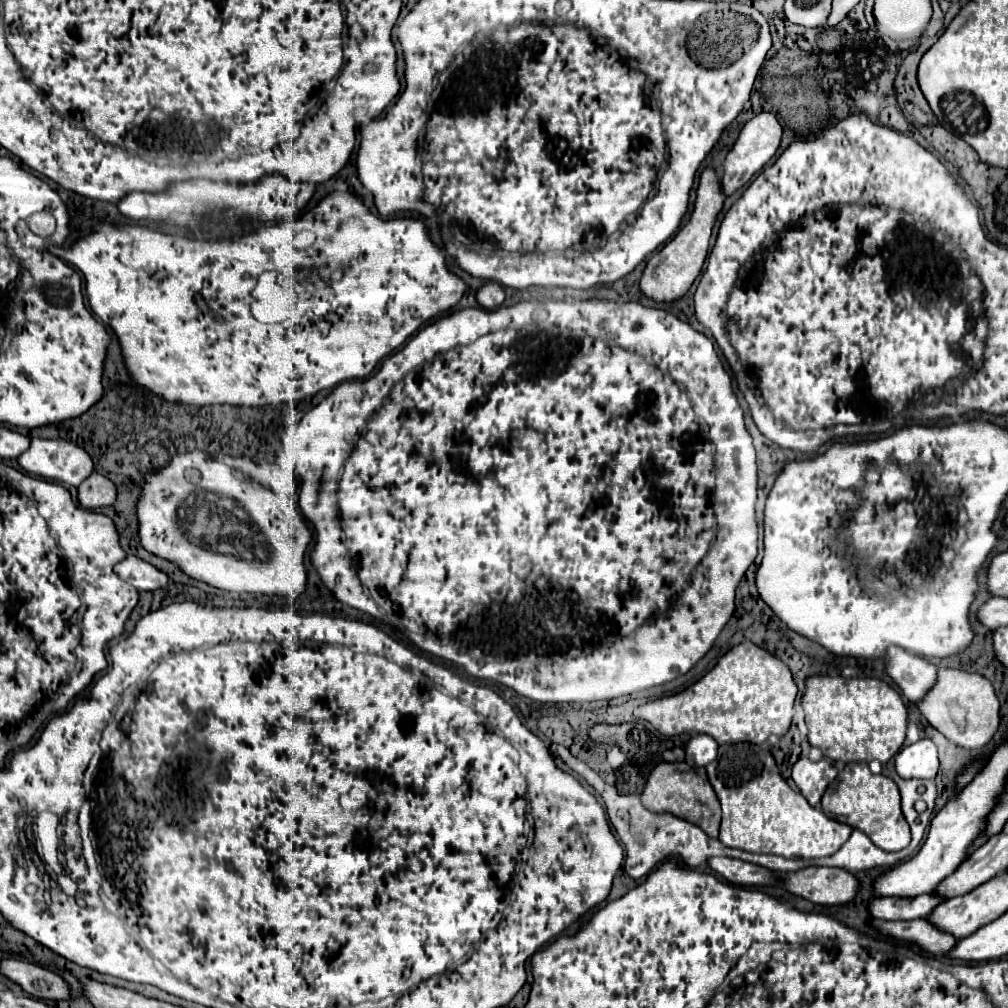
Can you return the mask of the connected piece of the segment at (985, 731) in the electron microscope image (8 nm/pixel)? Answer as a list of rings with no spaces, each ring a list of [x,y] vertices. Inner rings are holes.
[[[938,668],[936,684],[916,702],[916,706],[938,732],[964,748],[984,748],[1000,724],[998,698],[992,682],[980,674],[958,668]]]

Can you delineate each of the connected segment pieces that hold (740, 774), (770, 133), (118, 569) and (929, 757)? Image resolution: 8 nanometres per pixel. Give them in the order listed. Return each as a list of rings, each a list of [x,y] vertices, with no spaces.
[[[724,744],[718,748],[718,758],[706,766],[708,780],[722,804],[722,826],[720,826],[720,842],[730,848],[760,852],[760,854],[776,854],[784,858],[822,858],[832,856],[840,846],[850,838],[852,828],[828,818],[822,810],[812,808],[806,798],[794,792],[786,780],[780,776],[780,770],[768,750],[756,744]]]
[[[762,112],[756,118],[748,120],[746,126],[742,128],[734,148],[728,152],[728,156],[724,160],[724,176],[720,180],[722,194],[732,196],[736,190],[740,190],[744,184],[748,184],[770,162],[770,158],[776,154],[776,150],[780,146],[780,138],[782,138],[782,126],[778,124],[774,114]]]
[[[126,556],[122,562],[118,562],[114,566],[114,574],[118,578],[124,578],[136,590],[156,590],[168,584],[168,576],[164,572],[156,570],[152,564],[136,556]]]
[[[918,740],[916,744],[904,746],[896,756],[896,772],[902,778],[934,778],[938,774],[938,754],[932,740]]]

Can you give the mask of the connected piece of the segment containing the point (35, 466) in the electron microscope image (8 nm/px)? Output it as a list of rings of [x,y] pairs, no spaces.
[[[32,438],[30,448],[18,456],[18,464],[32,476],[58,480],[68,486],[80,486],[94,472],[90,456],[66,440]]]

